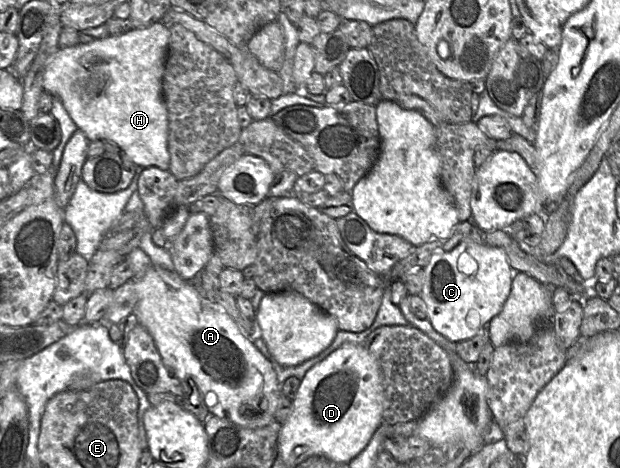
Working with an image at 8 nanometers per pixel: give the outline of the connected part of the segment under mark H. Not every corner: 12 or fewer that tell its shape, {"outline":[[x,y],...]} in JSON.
{"outline":[[169,25],[60,48],[44,92],[169,170]]}

